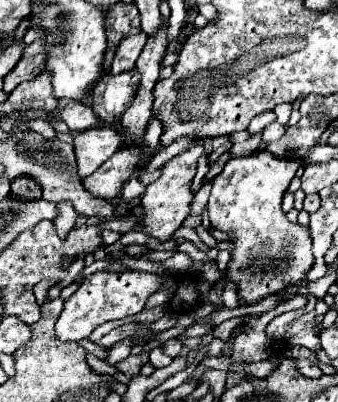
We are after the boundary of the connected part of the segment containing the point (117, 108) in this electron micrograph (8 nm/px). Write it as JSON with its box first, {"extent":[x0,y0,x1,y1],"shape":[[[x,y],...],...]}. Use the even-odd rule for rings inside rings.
{"extent":[90,70,140,124],"shape":[[[134,70],[134,72],[122,72],[118,76],[106,74],[106,78],[102,78],[94,86],[90,108],[98,116],[98,122],[116,124],[116,120],[134,100],[138,80],[140,80],[140,74]]]}

